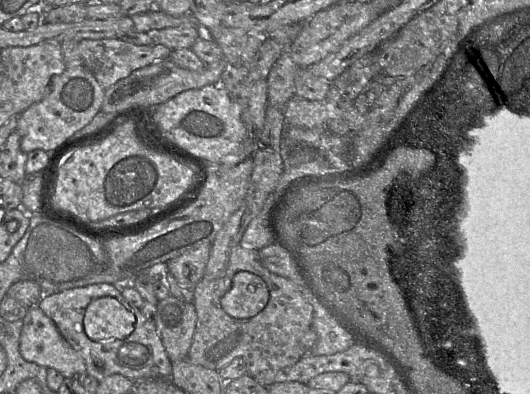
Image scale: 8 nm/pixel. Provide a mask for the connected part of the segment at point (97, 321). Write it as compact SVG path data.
M111 296L91 300L83 317L84 331L95 342L123 339L132 333L135 322L135 315Z

